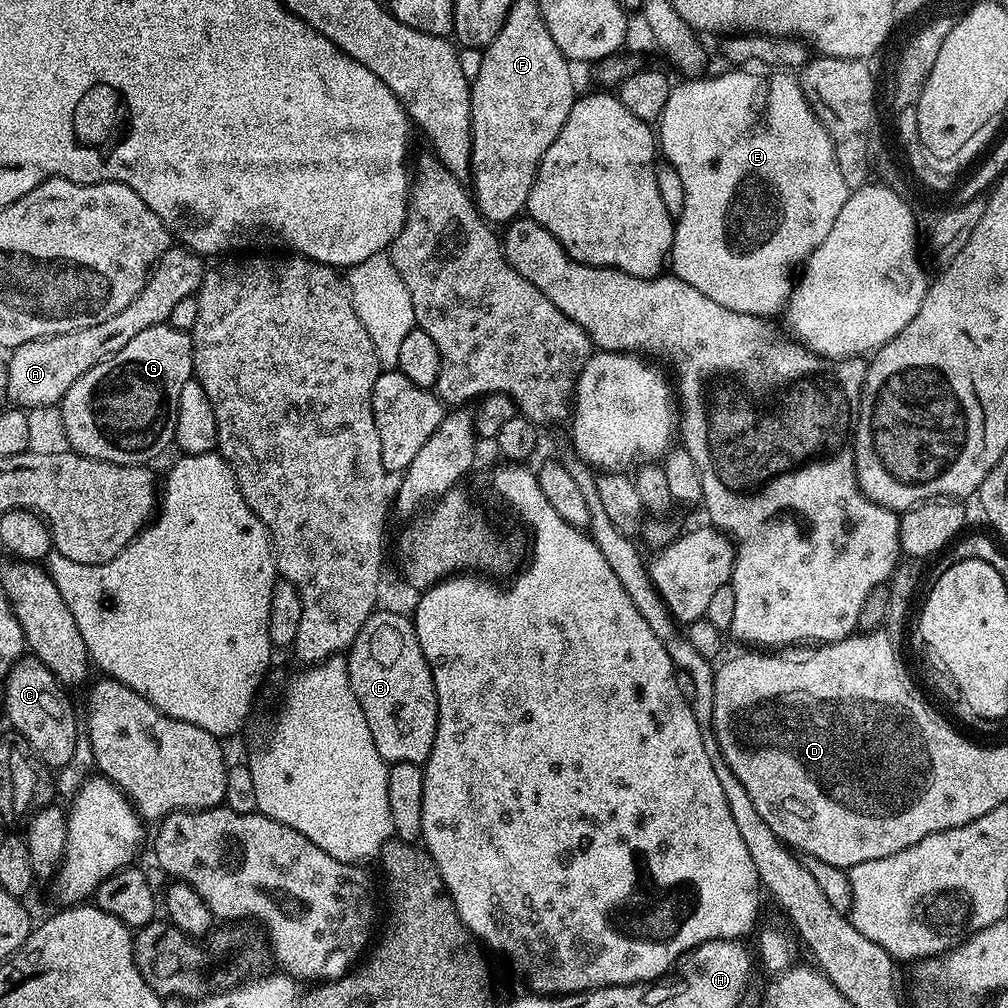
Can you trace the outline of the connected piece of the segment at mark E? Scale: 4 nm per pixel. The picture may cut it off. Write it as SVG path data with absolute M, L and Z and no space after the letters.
M728 70L713 80L705 78L688 78L673 87L670 98L666 98L666 110L658 121L658 148L663 159L678 170L682 177L682 187L686 189L686 202L682 214L675 221L674 242L670 253L670 268L682 282L694 286L698 294L706 294L710 302L718 302L718 306L726 306L726 310L734 310L751 316L771 317L770 314L788 303L788 295L794 287L794 273L803 265L808 256L818 246L822 246L822 238L830 234L834 222L842 206L846 206L846 198L850 189L842 178L842 170L836 165L836 152L832 149L832 137L822 126L822 122L808 105L808 99L800 88L799 79L784 70L776 70L767 80L756 70Z

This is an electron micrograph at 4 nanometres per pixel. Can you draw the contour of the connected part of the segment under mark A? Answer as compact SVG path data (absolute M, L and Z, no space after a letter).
M183 246L169 247L167 252L160 255L138 298L134 298L126 310L118 310L114 318L106 318L106 322L98 322L98 326L86 326L82 330L70 330L66 334L22 342L22 346L11 349L6 360L9 401L25 410L59 405L66 390L70 390L70 386L74 386L74 382L82 378L86 370L122 350L122 346L126 346L126 342L132 341L137 334L142 334L142 330L150 330L150 326L167 322L176 303L199 292L205 271L205 257L189 252Z

